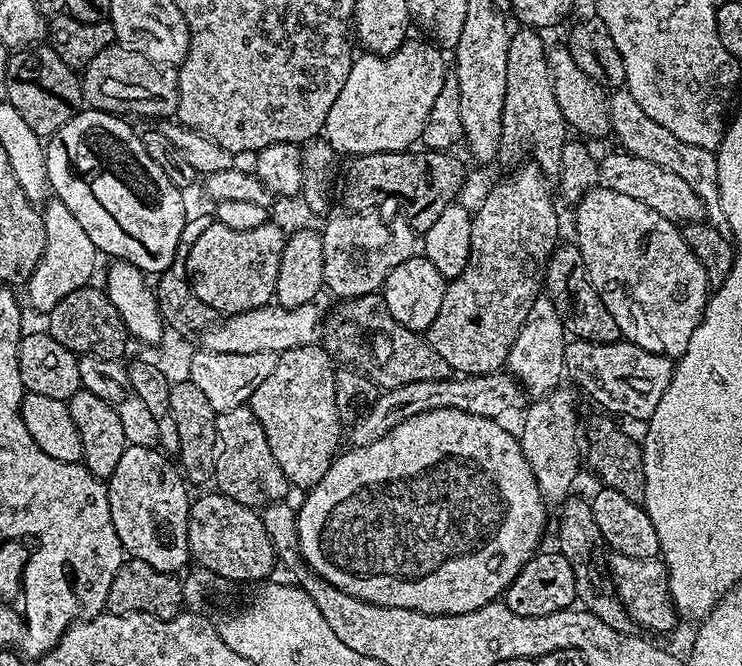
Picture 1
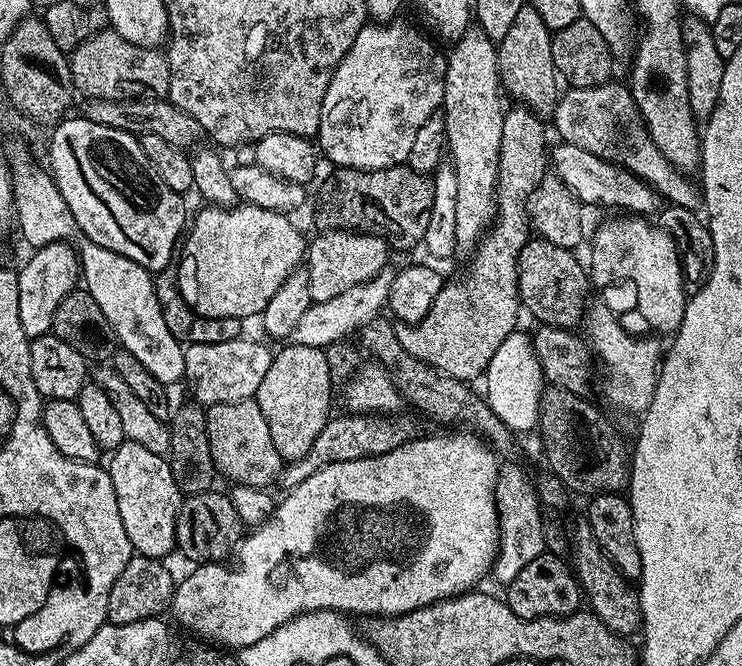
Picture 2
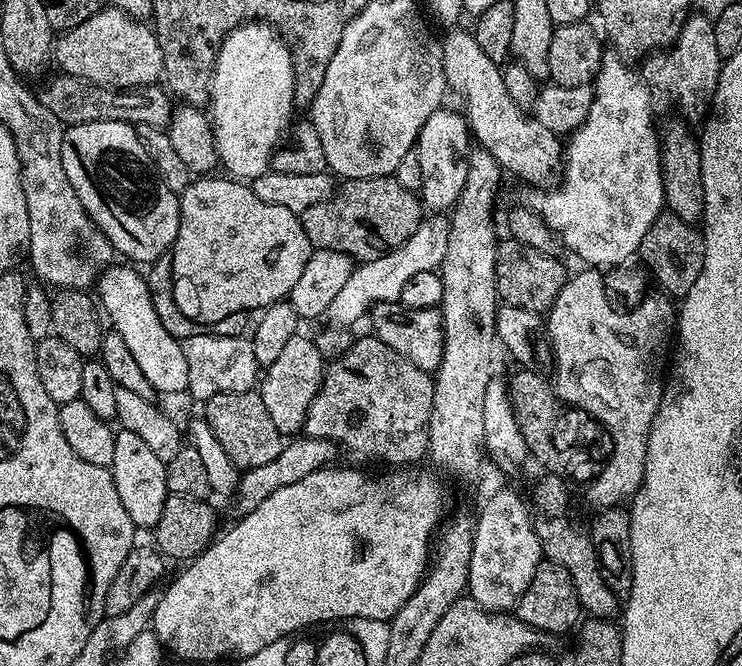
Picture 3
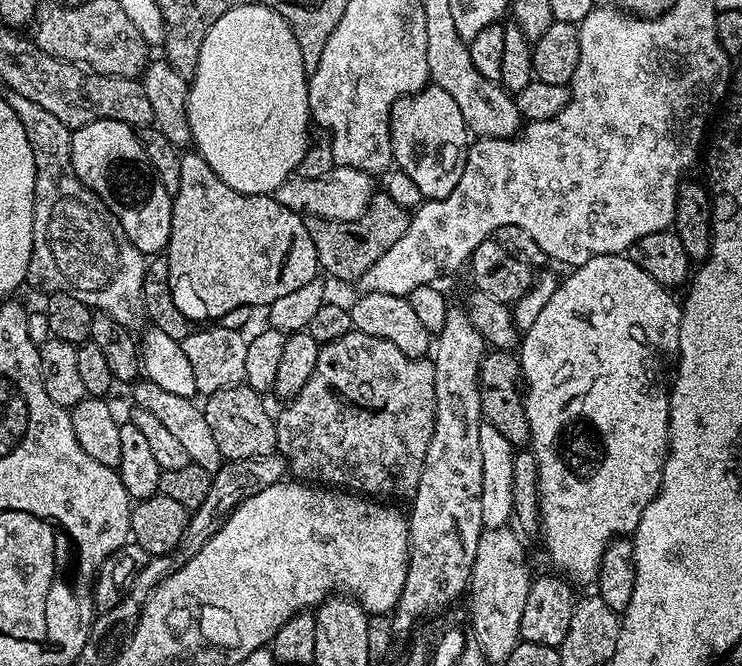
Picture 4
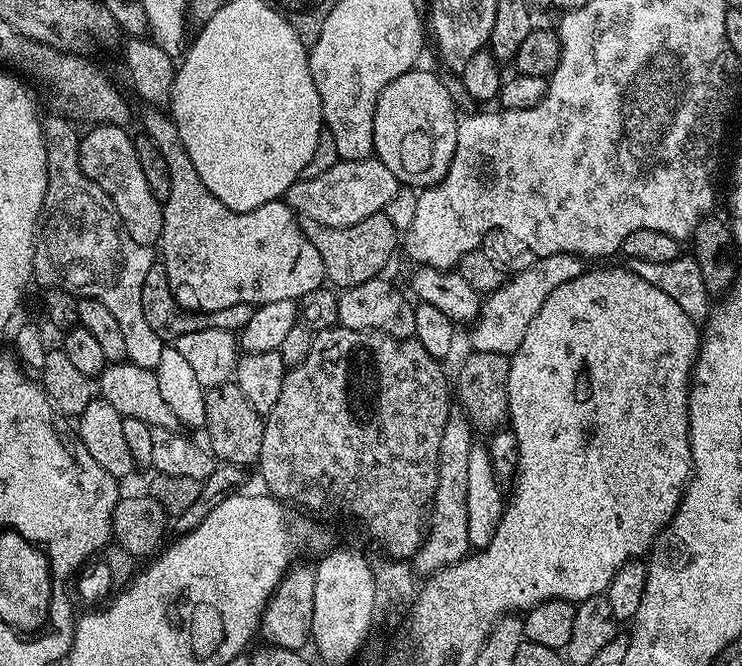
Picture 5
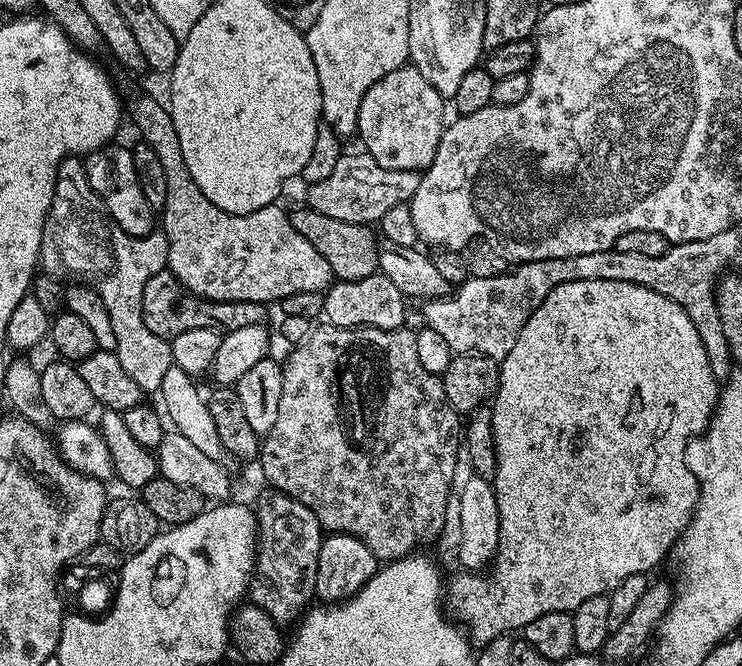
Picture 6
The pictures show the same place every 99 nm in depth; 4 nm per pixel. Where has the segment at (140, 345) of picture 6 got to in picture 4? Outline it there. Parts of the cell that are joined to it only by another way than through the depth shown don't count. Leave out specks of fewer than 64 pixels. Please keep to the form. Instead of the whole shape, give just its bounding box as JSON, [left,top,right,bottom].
[7,94,146,330]

